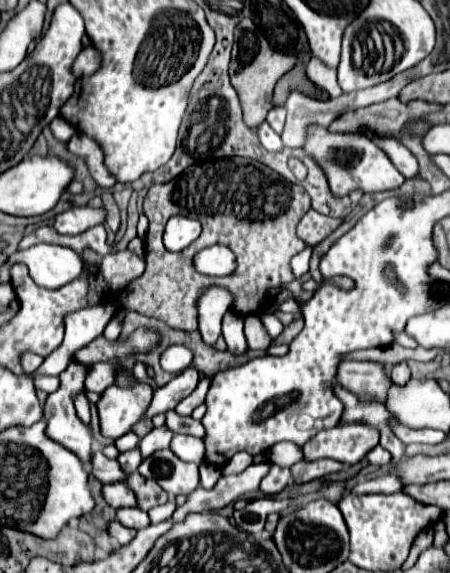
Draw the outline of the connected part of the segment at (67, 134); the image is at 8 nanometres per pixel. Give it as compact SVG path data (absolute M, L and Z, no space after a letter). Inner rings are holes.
M56 117L56 119L50 123L50 131L52 131L54 139L58 139L58 141L62 141L62 143L66 143L66 141L74 135L72 125L66 123L62 117Z

